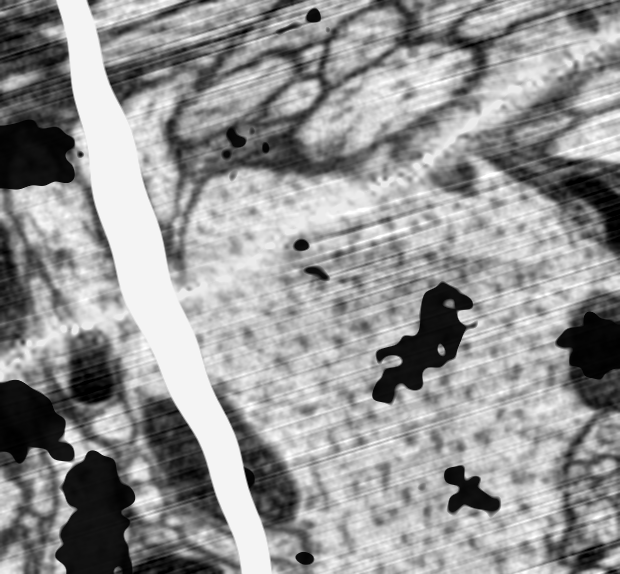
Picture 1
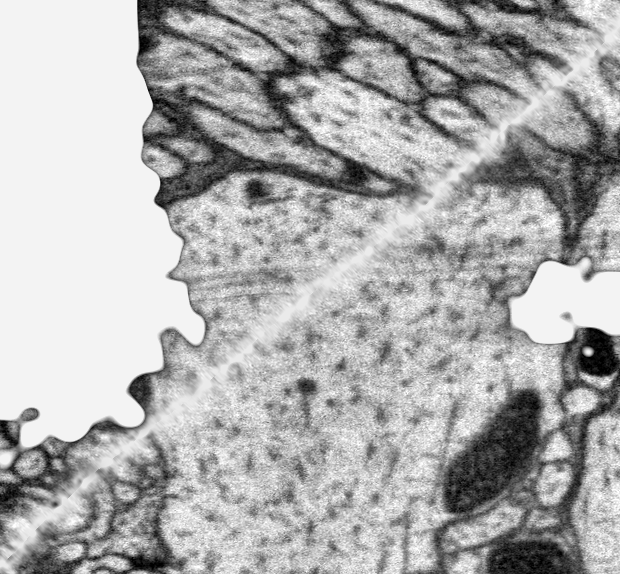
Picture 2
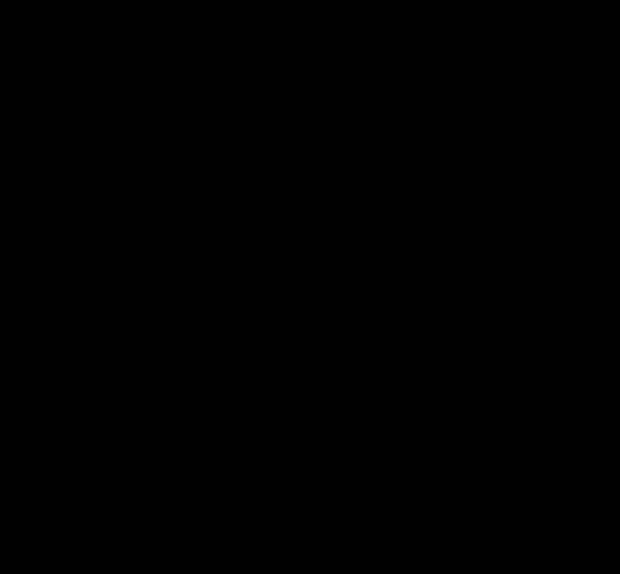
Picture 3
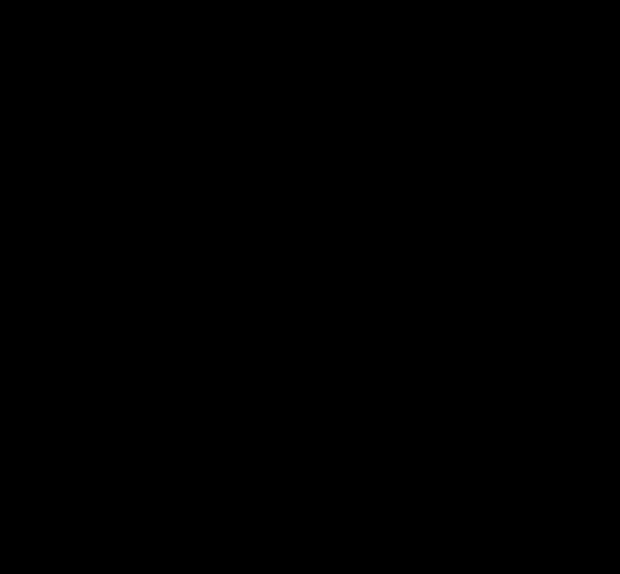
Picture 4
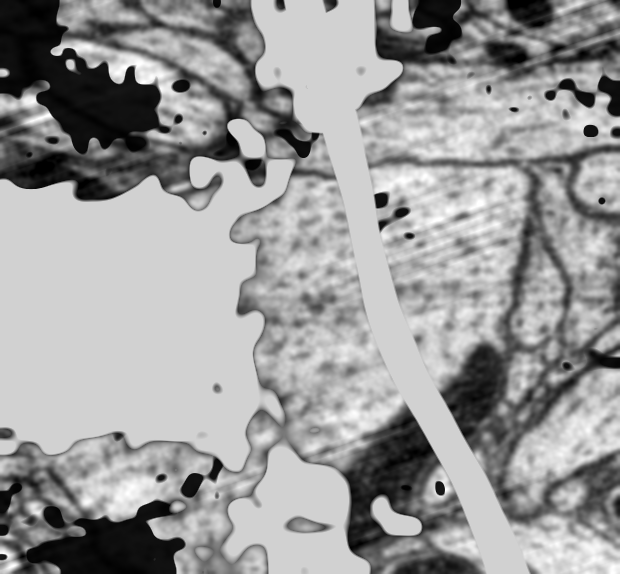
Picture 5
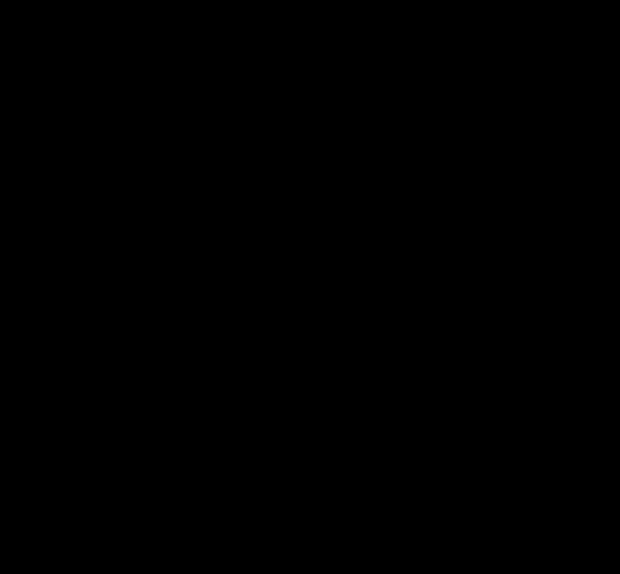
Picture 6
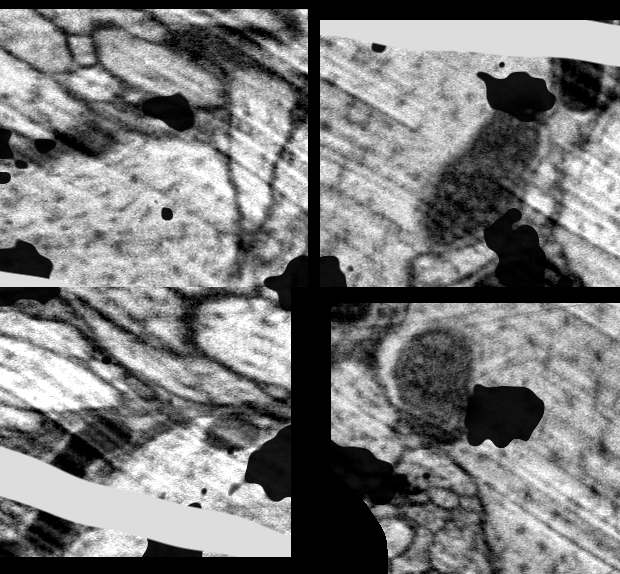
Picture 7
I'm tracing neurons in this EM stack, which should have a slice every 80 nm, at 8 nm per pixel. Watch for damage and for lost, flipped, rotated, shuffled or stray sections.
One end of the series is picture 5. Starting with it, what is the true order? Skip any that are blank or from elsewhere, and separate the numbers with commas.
5, 7, 1, 2

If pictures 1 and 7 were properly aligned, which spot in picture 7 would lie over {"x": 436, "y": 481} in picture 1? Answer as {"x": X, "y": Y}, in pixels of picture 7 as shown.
{"x": 606, "y": 508}

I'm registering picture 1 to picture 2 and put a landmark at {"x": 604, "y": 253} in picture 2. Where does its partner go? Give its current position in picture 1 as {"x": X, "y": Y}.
{"x": 98, "y": 273}

